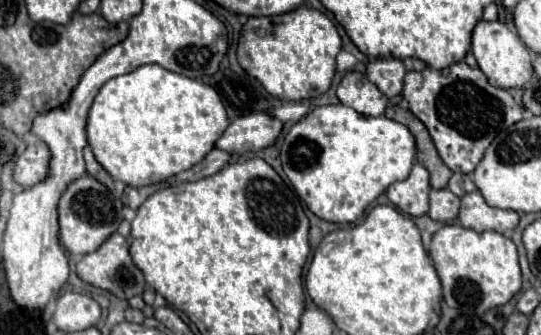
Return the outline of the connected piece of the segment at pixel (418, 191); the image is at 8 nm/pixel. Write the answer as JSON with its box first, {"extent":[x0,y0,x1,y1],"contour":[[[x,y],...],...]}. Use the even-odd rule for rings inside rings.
{"extent":[388,163,430,217],"contour":[[[416,163],[410,175],[404,181],[396,181],[388,187],[388,199],[402,211],[414,217],[420,217],[428,211],[428,193],[430,193],[430,173]]]}

